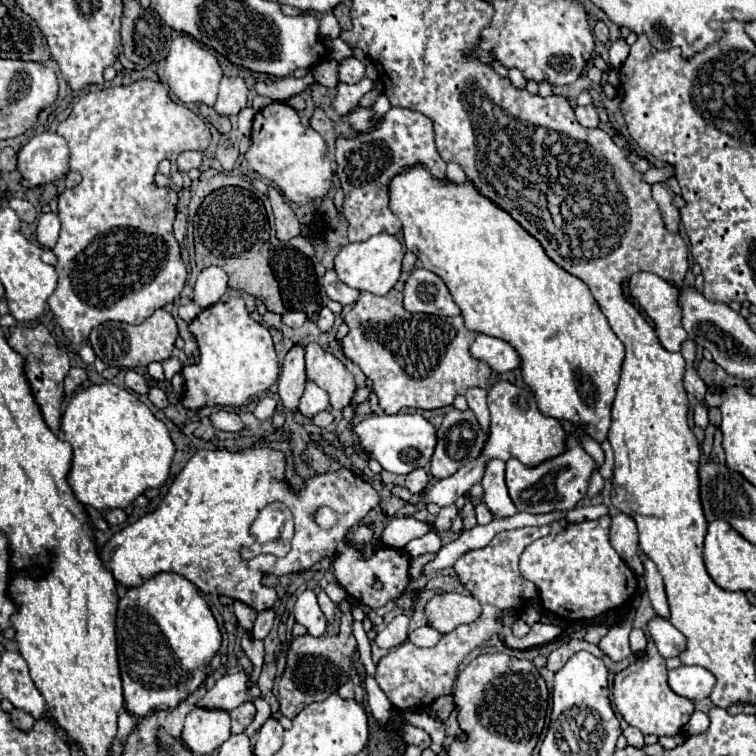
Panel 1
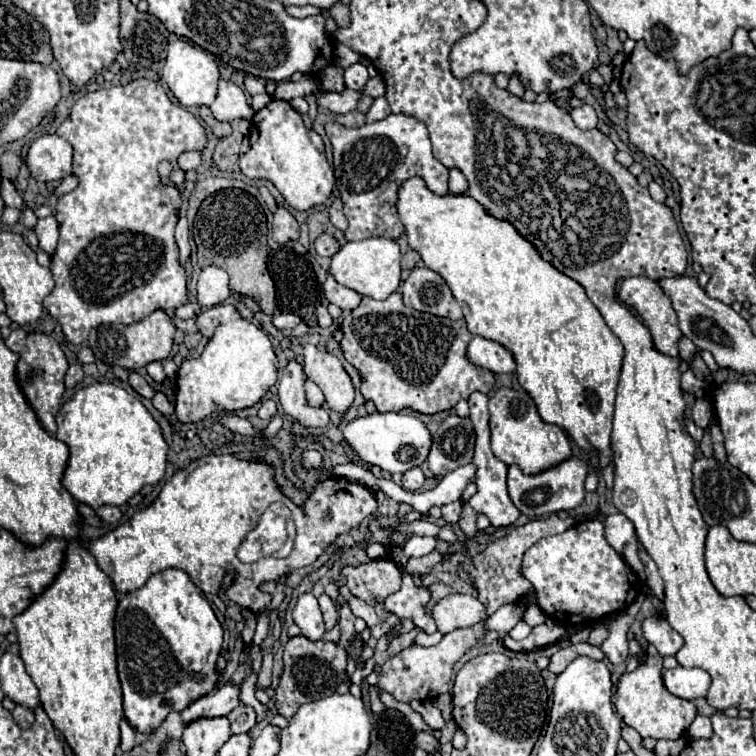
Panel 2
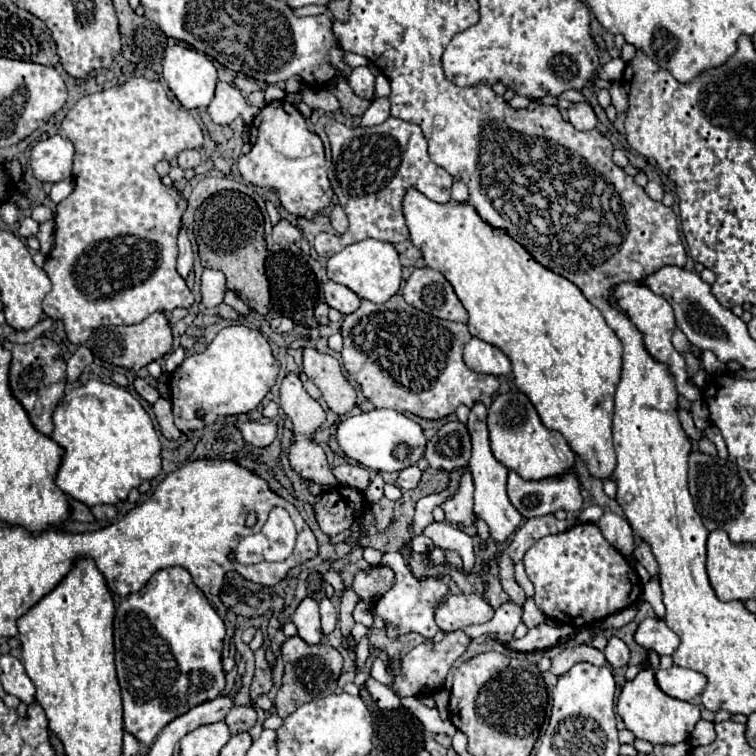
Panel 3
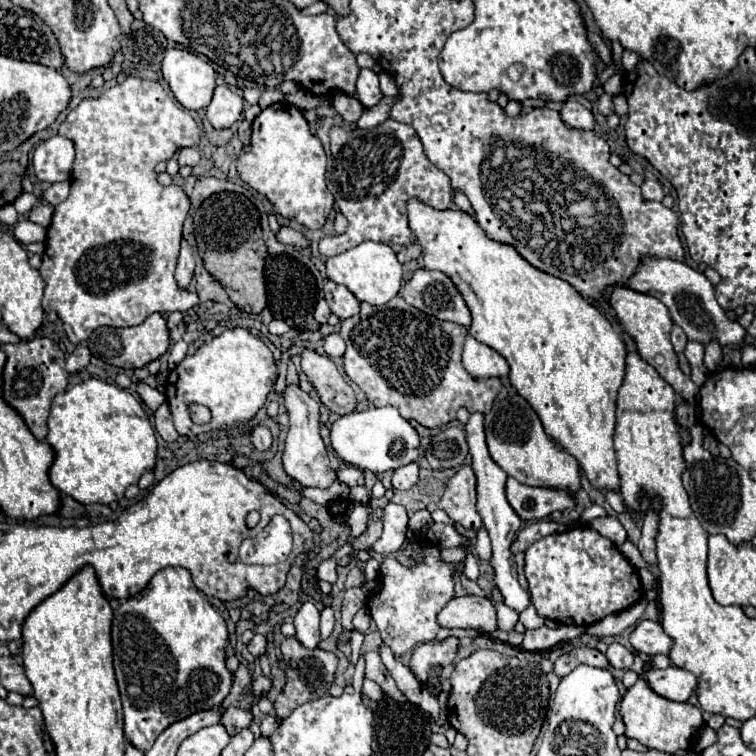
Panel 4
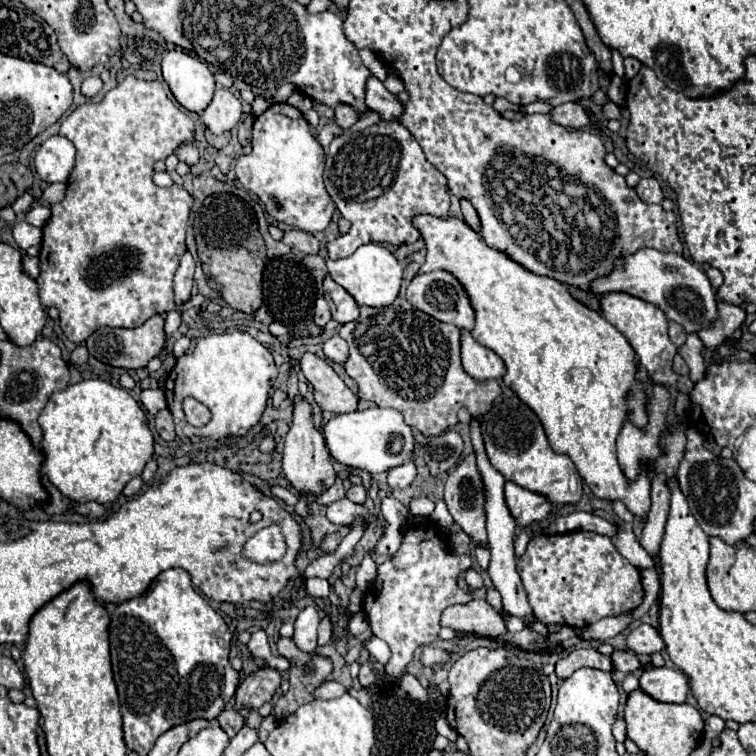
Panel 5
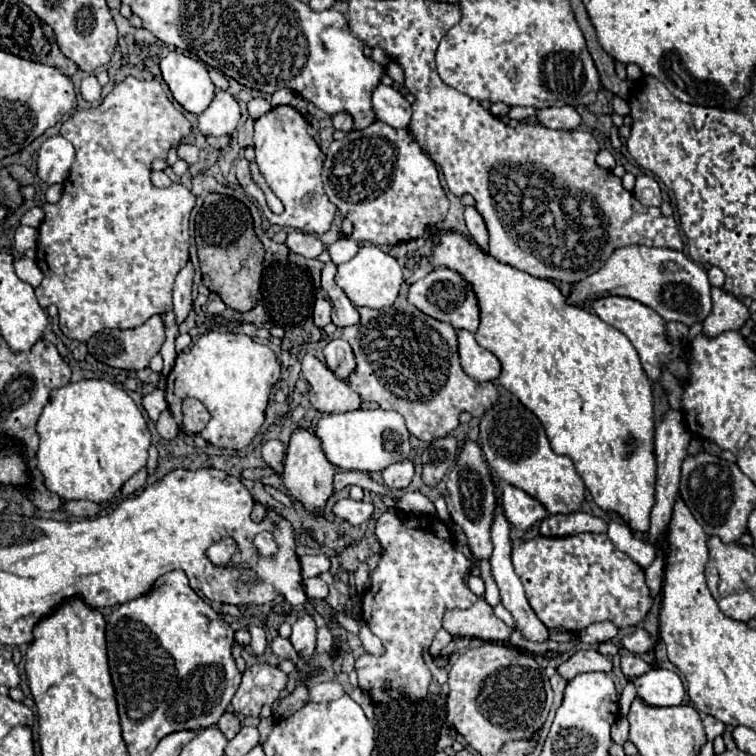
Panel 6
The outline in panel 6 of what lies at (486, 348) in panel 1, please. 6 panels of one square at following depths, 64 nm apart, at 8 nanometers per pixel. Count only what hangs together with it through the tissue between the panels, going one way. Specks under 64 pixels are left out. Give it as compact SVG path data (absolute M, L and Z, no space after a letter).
M458 330L458 352L462 368L470 378L488 382L500 376L500 360L490 350L482 348L468 330Z

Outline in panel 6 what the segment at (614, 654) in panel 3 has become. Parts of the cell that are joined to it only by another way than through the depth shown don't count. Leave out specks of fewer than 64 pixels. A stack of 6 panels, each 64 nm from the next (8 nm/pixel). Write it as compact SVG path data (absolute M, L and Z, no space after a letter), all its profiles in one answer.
M624 654L620 658L620 666L622 666L622 672L626 678L636 678L636 676L642 676L644 672L650 670L650 664L646 664L640 656L636 654Z

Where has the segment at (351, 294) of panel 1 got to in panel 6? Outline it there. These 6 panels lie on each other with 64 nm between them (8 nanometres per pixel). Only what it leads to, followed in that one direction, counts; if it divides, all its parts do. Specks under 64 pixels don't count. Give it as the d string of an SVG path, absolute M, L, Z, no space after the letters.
M328 262L322 270L322 290L326 292L326 296L332 302L332 322L340 328L346 326L354 326L358 324L360 316L356 306L348 300L348 296L344 294L342 288L338 288L338 284L334 282L334 274L336 274L336 264Z

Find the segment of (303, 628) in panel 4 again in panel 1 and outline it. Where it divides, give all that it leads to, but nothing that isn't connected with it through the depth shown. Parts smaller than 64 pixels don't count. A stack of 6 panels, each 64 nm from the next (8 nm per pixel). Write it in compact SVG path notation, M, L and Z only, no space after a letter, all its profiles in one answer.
M304 590L296 604L294 604L294 618L298 624L308 628L308 634L312 636L322 636L326 630L326 618L320 612L320 606L316 602L316 594L312 590Z

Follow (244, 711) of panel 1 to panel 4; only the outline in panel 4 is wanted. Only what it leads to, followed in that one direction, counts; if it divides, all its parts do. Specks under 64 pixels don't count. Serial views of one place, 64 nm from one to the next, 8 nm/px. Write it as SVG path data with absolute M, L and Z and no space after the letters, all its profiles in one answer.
M226 708L224 712L222 712L222 724L224 724L224 728L228 730L228 734L230 736L234 736L234 734L238 734L240 730L244 730L244 728L250 728L250 724L252 724L252 720L254 720L254 714L250 712L250 710L240 710L240 708Z

